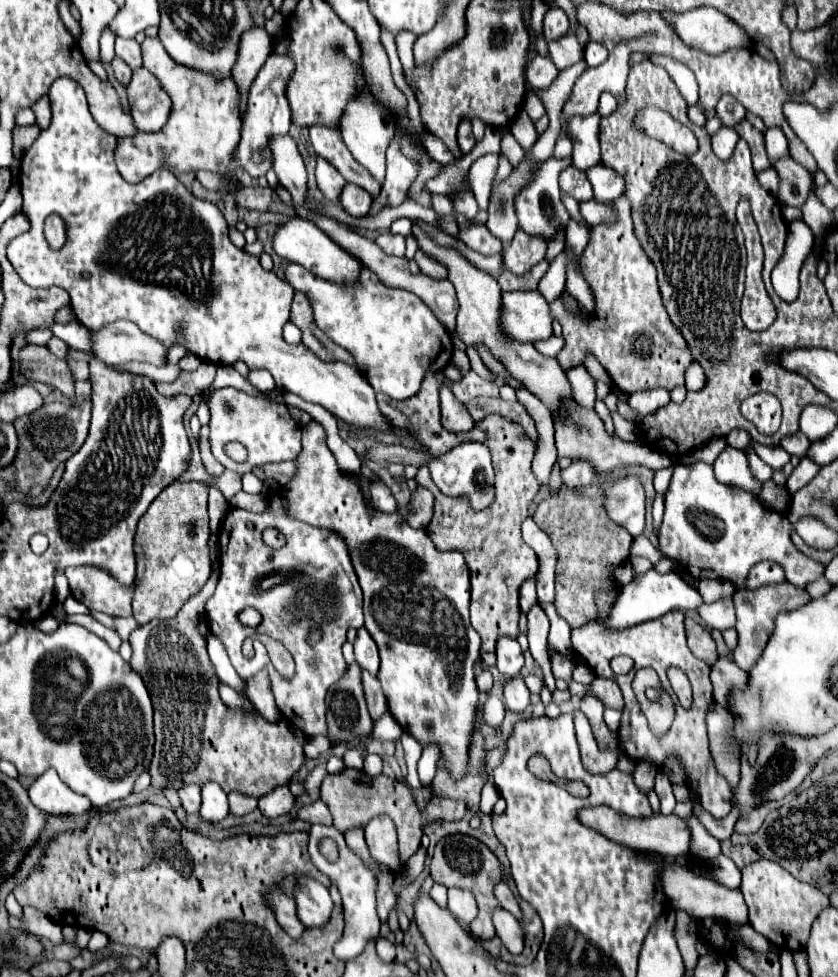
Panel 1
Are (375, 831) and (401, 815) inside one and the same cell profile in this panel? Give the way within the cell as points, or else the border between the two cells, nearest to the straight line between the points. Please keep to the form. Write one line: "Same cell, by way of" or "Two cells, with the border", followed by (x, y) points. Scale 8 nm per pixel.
Two cells, with the border (365, 827), (372, 818), (380, 817), (381, 815), (390, 817), (397, 830), (400, 858), (405, 863)

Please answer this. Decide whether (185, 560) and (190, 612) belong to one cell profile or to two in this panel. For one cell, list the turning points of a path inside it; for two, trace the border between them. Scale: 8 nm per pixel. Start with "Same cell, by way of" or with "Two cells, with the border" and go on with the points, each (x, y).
Two cells, with the border (139, 625), (147, 624), (155, 619), (167, 620), (173, 618), (192, 596), (199, 594), (200, 590), (203, 590), (212, 573), (209, 547), (211, 533)

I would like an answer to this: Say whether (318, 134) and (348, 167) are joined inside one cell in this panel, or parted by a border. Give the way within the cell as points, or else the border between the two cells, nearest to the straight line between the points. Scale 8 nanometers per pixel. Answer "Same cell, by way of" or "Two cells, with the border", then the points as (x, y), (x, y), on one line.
Same cell, by way of (330, 151)

